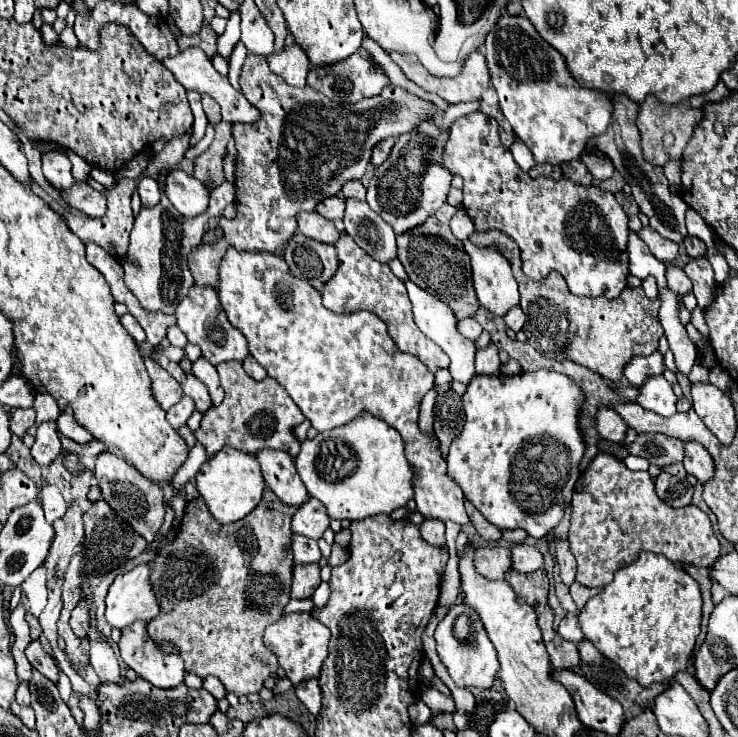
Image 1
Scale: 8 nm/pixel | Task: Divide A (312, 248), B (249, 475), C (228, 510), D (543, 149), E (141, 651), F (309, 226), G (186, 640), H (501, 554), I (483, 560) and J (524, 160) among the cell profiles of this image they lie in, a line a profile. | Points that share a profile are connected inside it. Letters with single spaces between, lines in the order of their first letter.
A
B C
D
E
F
G
H I
J

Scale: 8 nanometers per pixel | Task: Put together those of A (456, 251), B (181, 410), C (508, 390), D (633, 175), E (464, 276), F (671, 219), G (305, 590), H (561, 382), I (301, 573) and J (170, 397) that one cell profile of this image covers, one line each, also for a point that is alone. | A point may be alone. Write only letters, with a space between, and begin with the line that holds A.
A E
B
C H
D F
G I
J

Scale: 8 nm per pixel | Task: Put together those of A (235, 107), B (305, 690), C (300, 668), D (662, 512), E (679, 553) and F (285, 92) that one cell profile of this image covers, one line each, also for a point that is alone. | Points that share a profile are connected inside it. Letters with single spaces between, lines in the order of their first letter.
A
B
C
D E
F

